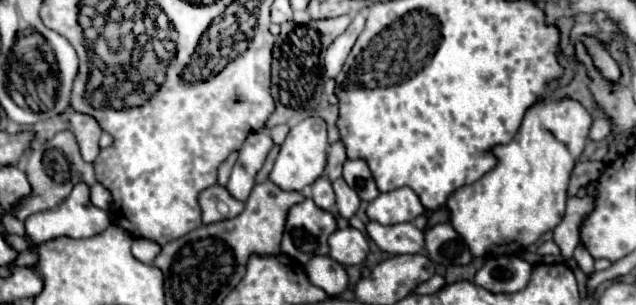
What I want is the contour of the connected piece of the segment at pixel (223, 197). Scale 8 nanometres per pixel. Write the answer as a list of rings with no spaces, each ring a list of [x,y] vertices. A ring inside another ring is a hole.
[[[218,184],[202,190],[200,196],[198,196],[198,204],[200,204],[200,208],[202,208],[202,222],[204,222],[204,224],[214,224],[214,222],[220,222],[220,220],[226,220],[226,218],[234,218],[234,216],[238,216],[238,214],[242,212],[242,208],[244,208],[242,202],[234,200],[234,198],[228,194],[228,190],[222,188],[222,186],[218,186]],[[218,202],[228,204],[228,208],[230,208],[228,216],[222,216],[222,214],[218,212]]]

